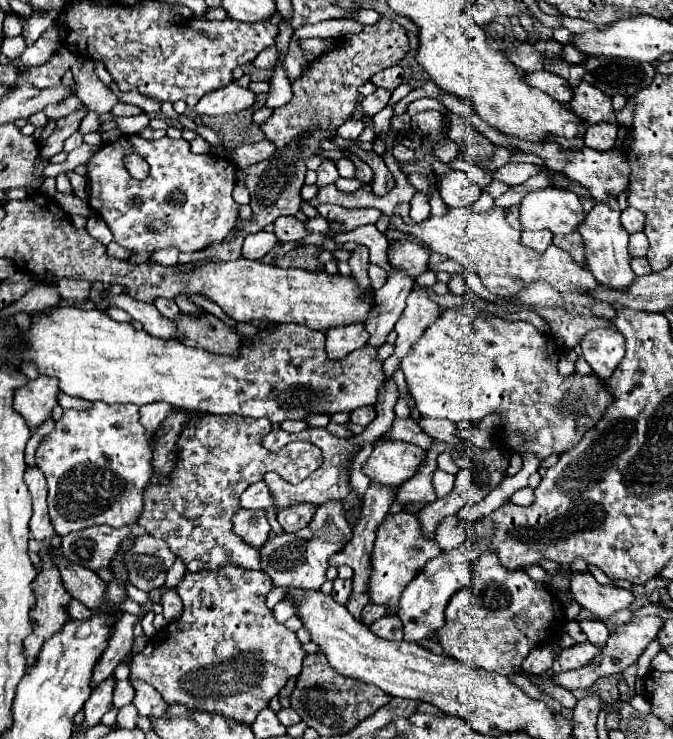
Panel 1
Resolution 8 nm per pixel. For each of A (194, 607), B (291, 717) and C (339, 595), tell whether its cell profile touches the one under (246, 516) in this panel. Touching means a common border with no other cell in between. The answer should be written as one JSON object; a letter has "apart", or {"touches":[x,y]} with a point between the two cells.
{"A":"apart","B":"apart","C":"apart"}

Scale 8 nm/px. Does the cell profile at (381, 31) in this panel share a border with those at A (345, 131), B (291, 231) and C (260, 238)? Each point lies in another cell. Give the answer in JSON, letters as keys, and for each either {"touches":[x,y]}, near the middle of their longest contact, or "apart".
{"A":{"touches":[342,123]},"B":{"touches":[283,215]},"C":{"touches":[244,237]}}

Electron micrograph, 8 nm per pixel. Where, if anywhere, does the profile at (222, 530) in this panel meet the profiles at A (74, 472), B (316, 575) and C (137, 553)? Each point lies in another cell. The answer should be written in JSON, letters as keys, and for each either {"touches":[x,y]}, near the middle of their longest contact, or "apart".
{"A":{"touches":[142,499]},"B":{"touches":[260,559]},"C":{"touches":[164,542]}}

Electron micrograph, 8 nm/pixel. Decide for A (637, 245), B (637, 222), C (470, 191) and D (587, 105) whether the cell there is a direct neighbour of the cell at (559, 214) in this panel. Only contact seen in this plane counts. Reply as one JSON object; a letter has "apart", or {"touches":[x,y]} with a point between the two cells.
{"A":"apart","B":"apart","C":"apart","D":"apart"}

